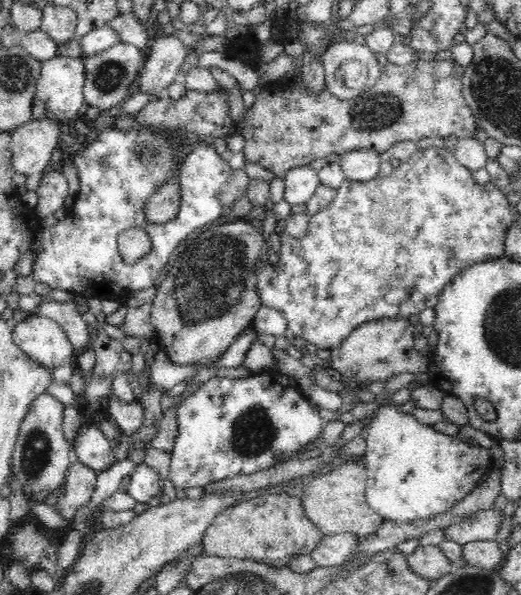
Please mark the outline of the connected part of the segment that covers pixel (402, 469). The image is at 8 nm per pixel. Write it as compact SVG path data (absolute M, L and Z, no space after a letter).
M389 403L376 409L366 433L363 434L366 440L366 501L374 512L396 524L431 518L450 511L494 469L488 448L472 446L460 440L458 434L441 433L434 426L420 423L411 413L402 412L399 406Z

